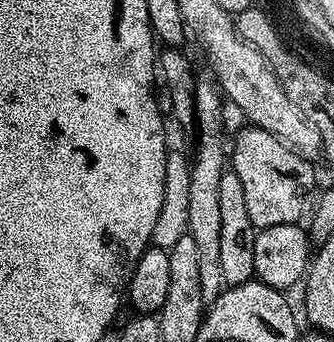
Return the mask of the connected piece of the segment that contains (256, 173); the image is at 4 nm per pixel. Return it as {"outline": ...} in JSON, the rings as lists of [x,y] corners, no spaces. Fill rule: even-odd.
{"outline":[[[255,127],[243,128],[238,138],[232,141],[232,172],[244,183],[244,200],[248,207],[248,219],[252,219],[255,230],[281,225],[297,225],[303,219],[302,212],[306,209],[306,200],[316,189],[315,166],[306,160],[289,145],[268,130]]]}

